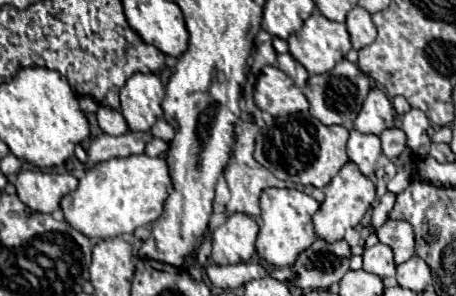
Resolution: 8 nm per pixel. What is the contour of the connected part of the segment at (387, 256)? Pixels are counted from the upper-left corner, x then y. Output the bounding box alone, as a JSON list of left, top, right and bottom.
[364,243,396,279]

